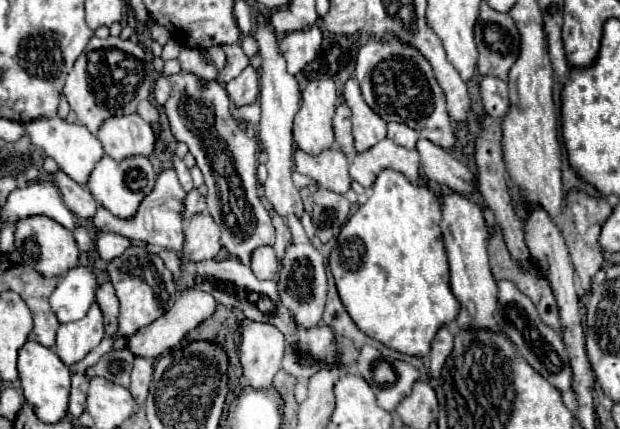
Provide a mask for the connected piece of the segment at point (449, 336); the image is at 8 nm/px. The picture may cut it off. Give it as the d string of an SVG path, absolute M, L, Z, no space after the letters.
M442 326L434 340L432 340L432 352L430 352L430 376L440 376L440 370L450 356L454 348L454 334L448 326Z

